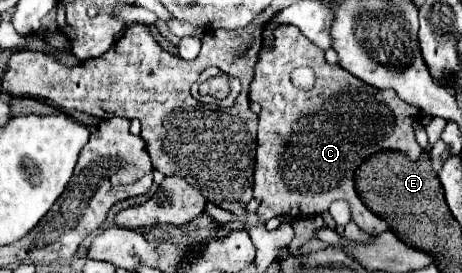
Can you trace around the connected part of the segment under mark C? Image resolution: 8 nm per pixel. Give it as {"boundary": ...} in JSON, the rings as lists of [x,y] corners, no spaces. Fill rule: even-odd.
{"boundary":[[[281,25],[273,31],[273,47],[261,47],[261,57],[253,67],[253,81],[249,87],[249,99],[261,105],[259,113],[259,135],[257,135],[257,163],[255,163],[255,197],[261,199],[257,209],[261,221],[269,221],[281,213],[289,213],[293,217],[321,215],[329,209],[335,199],[345,199],[351,205],[353,221],[367,233],[379,235],[387,231],[387,223],[379,219],[373,211],[369,211],[355,191],[355,171],[361,167],[365,159],[375,155],[377,151],[399,151],[407,155],[411,161],[421,157],[423,147],[415,141],[413,123],[419,115],[417,107],[409,107],[405,101],[397,99],[395,91],[379,91],[375,87],[365,85],[363,81],[349,75],[339,65],[327,65],[325,53],[309,43],[305,35],[293,25]],[[295,67],[311,67],[317,75],[317,83],[311,91],[295,89],[289,75]]]}

